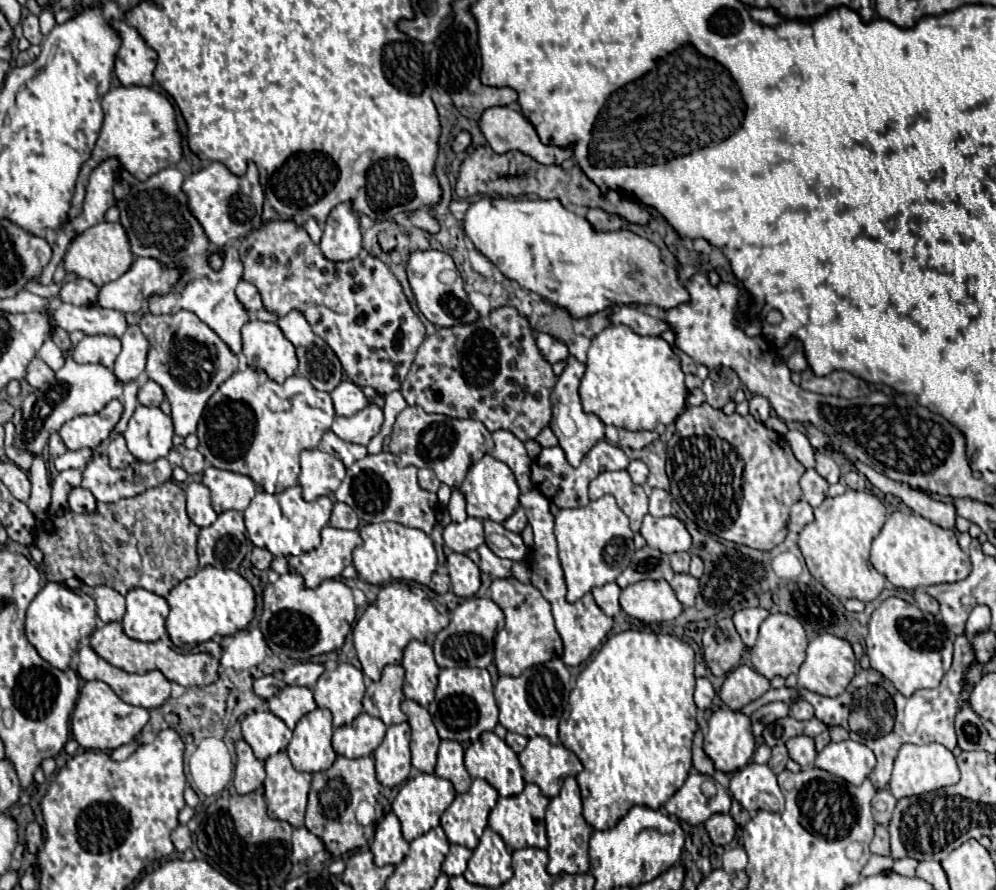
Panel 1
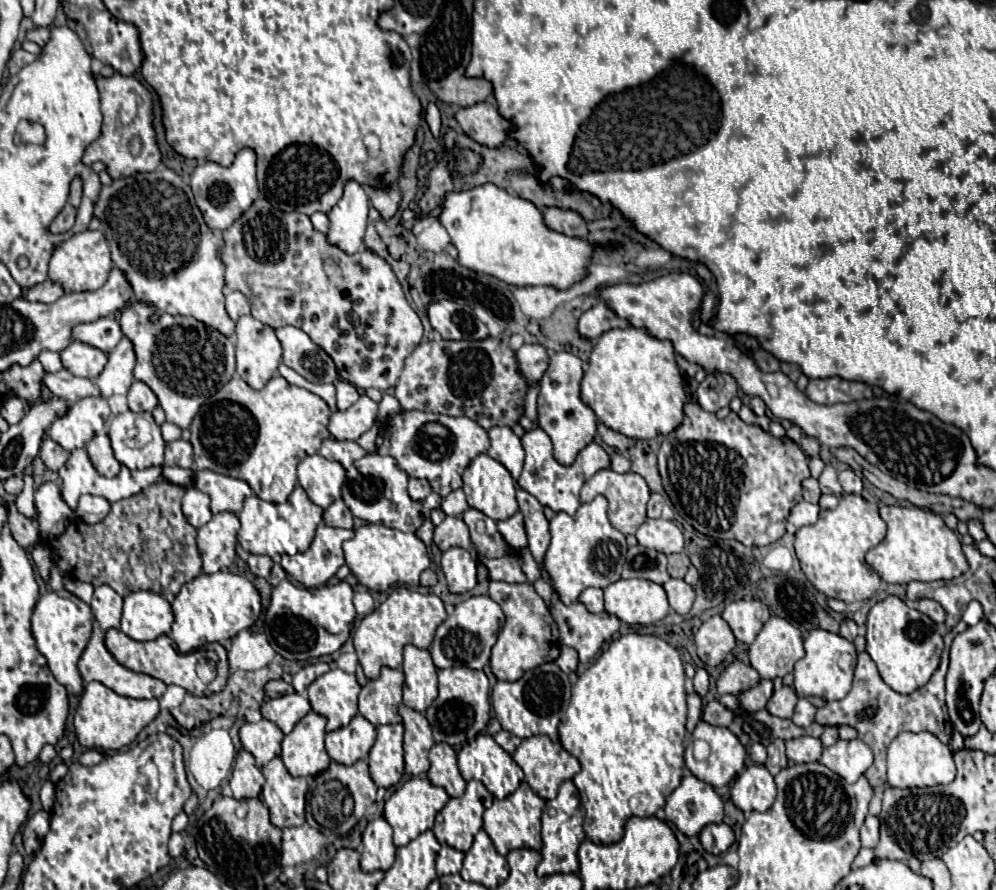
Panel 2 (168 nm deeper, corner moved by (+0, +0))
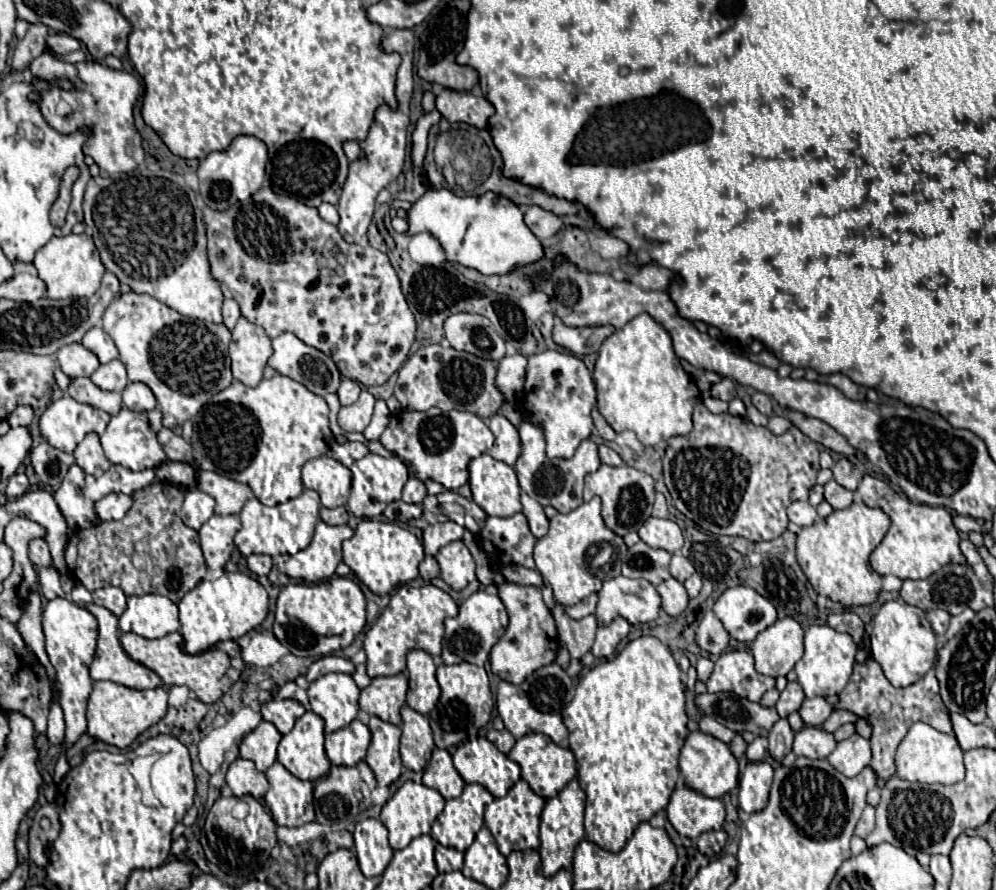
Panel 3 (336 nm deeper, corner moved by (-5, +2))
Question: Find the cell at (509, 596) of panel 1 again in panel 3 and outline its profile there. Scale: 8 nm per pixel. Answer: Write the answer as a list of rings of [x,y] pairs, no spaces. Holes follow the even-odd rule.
[[[503,582],[497,586],[499,598],[503,600],[507,614],[509,614],[509,626],[501,640],[491,650],[491,672],[499,678],[521,684],[529,674],[533,674],[537,668],[543,668],[551,664],[557,656],[557,626],[549,612],[549,608],[543,602],[541,588],[533,586],[521,586],[513,582]],[[537,618],[537,620],[533,620]]]

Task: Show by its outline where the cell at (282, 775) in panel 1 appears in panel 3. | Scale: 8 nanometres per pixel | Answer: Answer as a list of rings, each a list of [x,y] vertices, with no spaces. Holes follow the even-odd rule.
[[[275,762],[265,772],[271,788],[265,794],[277,826],[301,826],[315,820],[313,814],[313,784],[295,778],[283,764]]]

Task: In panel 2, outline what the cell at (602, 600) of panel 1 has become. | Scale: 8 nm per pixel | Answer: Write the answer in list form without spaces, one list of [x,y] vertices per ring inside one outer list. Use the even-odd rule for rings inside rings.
[[[586,588],[580,596],[578,602],[582,602],[590,612],[600,614],[604,612],[604,598],[602,598],[602,590],[600,588]]]

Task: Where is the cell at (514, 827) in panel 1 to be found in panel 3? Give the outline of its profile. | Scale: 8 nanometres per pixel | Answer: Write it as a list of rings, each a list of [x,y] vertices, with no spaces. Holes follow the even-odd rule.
[[[519,780],[505,798],[495,798],[487,808],[485,808],[485,826],[491,830],[493,838],[497,840],[499,852],[503,856],[509,856],[513,850],[525,850],[533,848],[537,850],[541,840],[539,840],[539,824],[541,824],[541,812],[545,806],[545,798],[537,796],[525,780]]]

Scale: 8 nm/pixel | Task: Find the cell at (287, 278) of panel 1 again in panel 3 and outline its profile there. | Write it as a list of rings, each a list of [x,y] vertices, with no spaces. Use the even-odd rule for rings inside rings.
[[[261,188],[259,192],[255,192],[249,200],[241,202],[241,204],[235,204],[233,208],[225,210],[225,212],[213,212],[209,210],[207,206],[203,208],[203,218],[205,218],[205,224],[207,224],[207,252],[209,252],[209,262],[211,262],[211,272],[213,276],[219,280],[221,284],[221,290],[225,294],[225,298],[235,298],[241,306],[241,314],[253,322],[253,324],[259,324],[265,328],[265,332],[269,334],[269,338],[275,338],[279,336],[281,332],[293,332],[297,334],[305,344],[325,352],[327,356],[333,358],[333,362],[337,364],[339,372],[343,378],[349,378],[349,380],[355,380],[355,382],[361,382],[363,386],[381,386],[385,384],[399,368],[401,364],[407,360],[407,354],[415,342],[415,334],[417,334],[417,322],[415,322],[415,316],[413,312],[409,310],[407,306],[407,300],[403,296],[403,290],[401,290],[401,282],[389,262],[389,258],[371,248],[371,246],[359,246],[359,244],[349,244],[341,238],[341,234],[337,232],[337,226],[333,224],[327,224],[317,208],[311,208],[311,206],[305,206],[303,202],[295,200],[295,198],[285,198],[285,196],[279,196],[275,194],[271,188]]]

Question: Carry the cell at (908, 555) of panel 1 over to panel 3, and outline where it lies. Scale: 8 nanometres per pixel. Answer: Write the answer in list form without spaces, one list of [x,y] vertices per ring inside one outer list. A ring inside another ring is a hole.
[[[863,476],[859,484],[859,494],[869,508],[881,508],[891,518],[891,528],[881,544],[871,554],[871,566],[881,576],[897,576],[905,578],[925,578],[933,572],[939,572],[945,564],[963,564],[965,556],[961,556],[959,534],[951,522],[951,514],[945,508],[913,504],[901,498],[885,480],[875,476]]]

